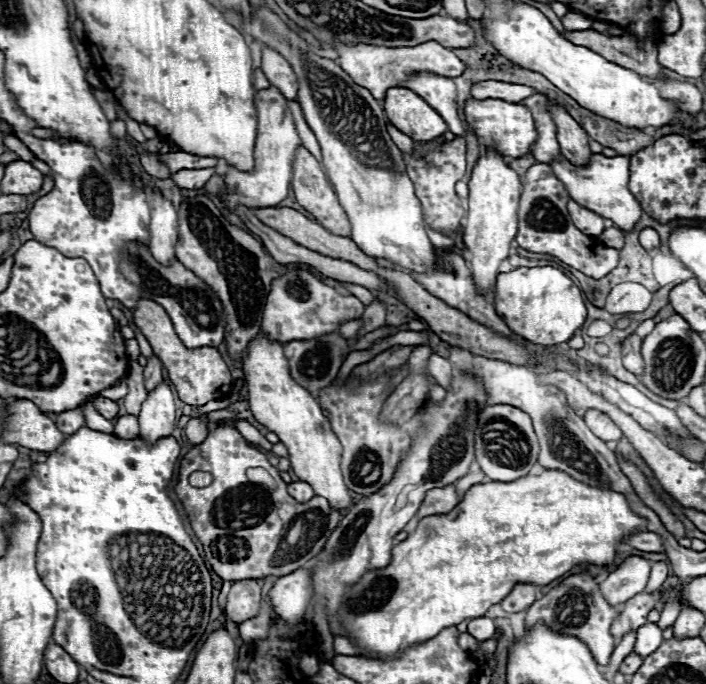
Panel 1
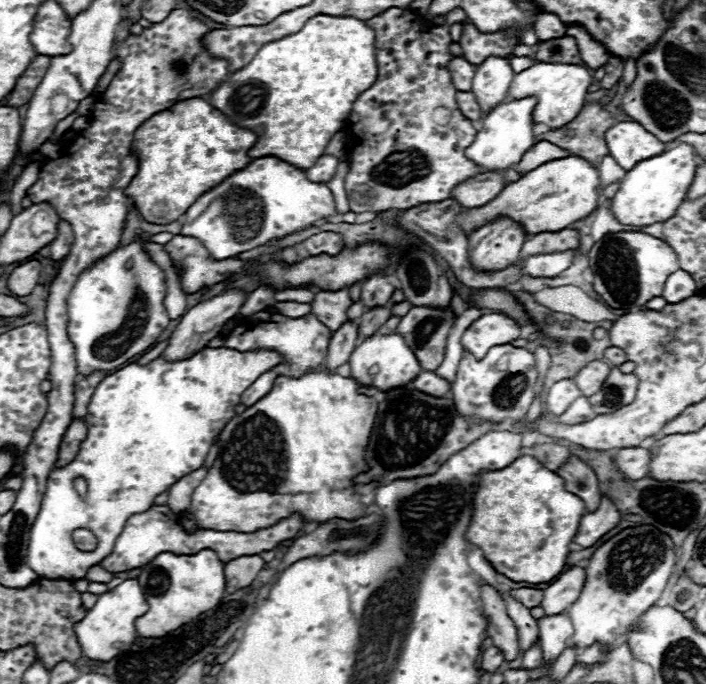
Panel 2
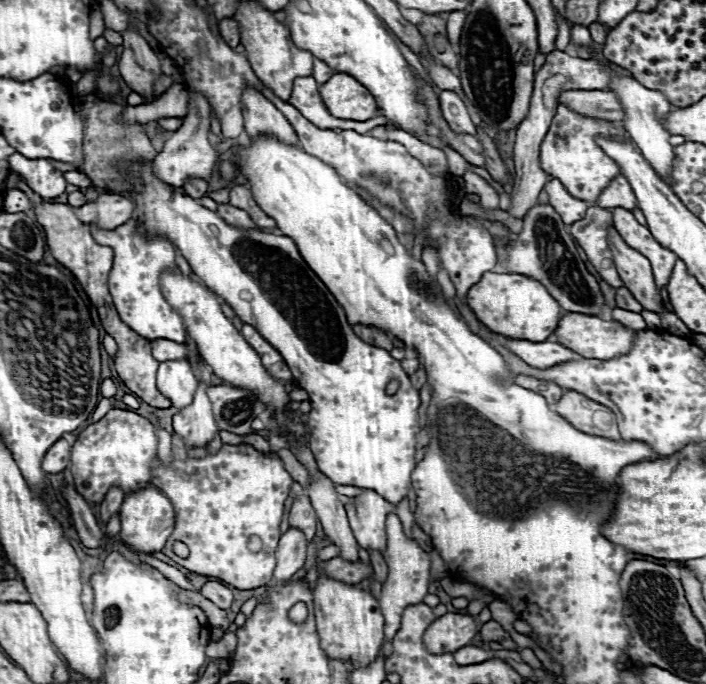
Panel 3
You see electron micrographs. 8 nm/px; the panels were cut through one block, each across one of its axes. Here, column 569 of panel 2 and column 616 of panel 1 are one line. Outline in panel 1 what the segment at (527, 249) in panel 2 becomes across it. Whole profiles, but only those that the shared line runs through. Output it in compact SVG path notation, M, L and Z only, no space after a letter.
M608 228L598 238L608 248L616 248L616 250L622 250L624 248L624 236L622 236L622 232L618 228Z

